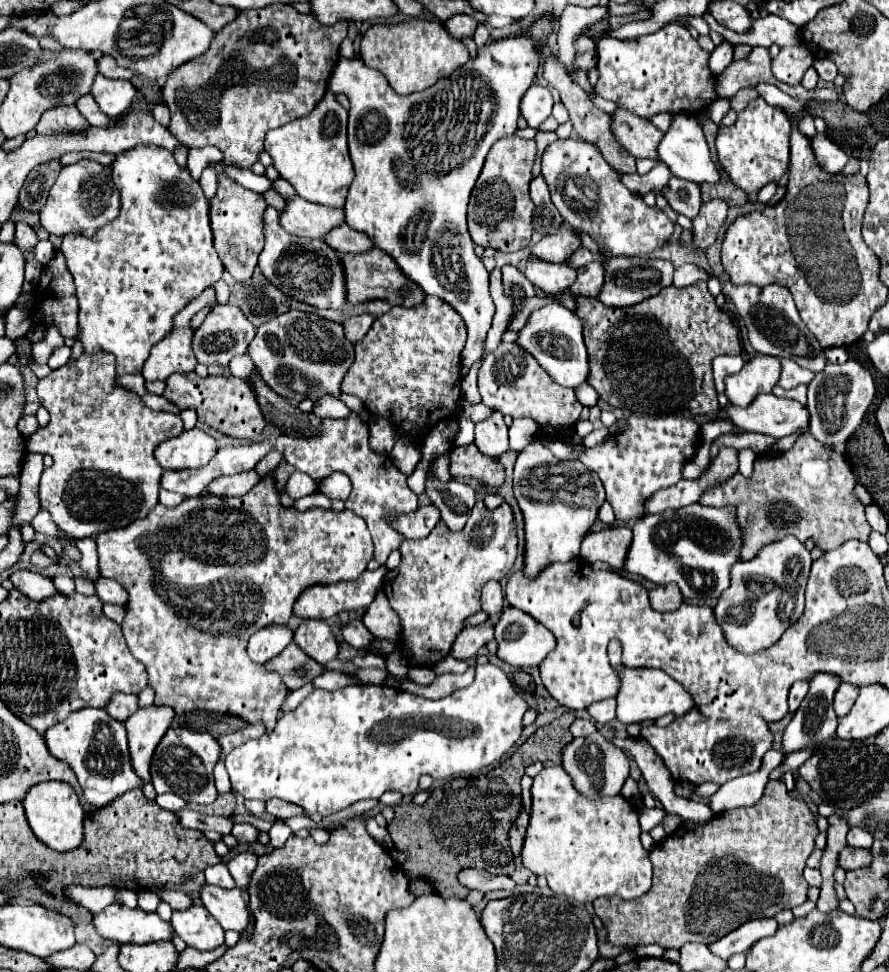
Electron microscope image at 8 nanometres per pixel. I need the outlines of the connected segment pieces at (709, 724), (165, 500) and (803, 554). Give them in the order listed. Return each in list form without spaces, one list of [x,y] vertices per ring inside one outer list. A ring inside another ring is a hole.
[[[691,710],[689,714],[675,718],[665,728],[641,724],[641,738],[665,760],[675,782],[691,782],[695,786],[703,782],[715,782],[721,786],[741,774],[757,772],[763,754],[773,742],[767,722],[759,718],[755,710],[741,710],[733,718],[721,722],[705,720],[699,710]]]
[[[159,490],[159,502],[163,504],[163,506],[169,506],[169,508],[173,508],[173,506],[177,506],[177,504],[181,504],[181,500],[183,500],[183,496],[179,496],[179,494],[173,494],[173,492],[167,492],[167,490]]]
[[[783,538],[781,542],[765,546],[765,550],[761,550],[753,560],[737,562],[731,570],[731,586],[721,594],[715,606],[715,618],[729,644],[745,654],[773,646],[803,614],[809,568],[811,554],[801,542],[797,542],[797,538]],[[787,566],[791,566],[791,584],[785,580]]]

